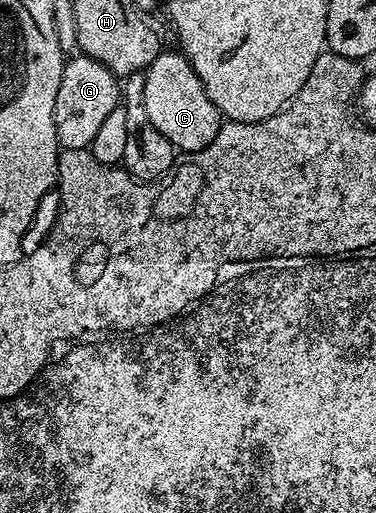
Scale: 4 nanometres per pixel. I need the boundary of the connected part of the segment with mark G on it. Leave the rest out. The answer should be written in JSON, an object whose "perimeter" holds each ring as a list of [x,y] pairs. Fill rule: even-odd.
{"perimeter":[[[76,54],[65,63],[62,82],[58,82],[58,98],[54,98],[54,126],[56,141],[61,149],[91,149],[94,134],[102,126],[110,110],[121,107],[121,81],[102,62],[83,54]],[[73,59],[73,60],[72,60]]]}

